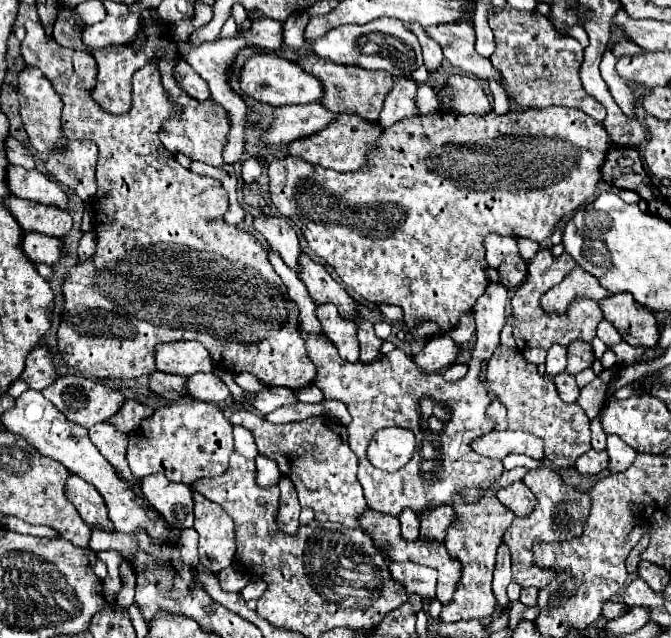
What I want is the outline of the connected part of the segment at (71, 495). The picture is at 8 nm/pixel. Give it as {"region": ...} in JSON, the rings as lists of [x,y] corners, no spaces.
{"region":[[[70,474],[66,480],[66,496],[76,506],[78,514],[92,530],[114,532],[108,520],[104,498],[98,494],[98,490],[92,484],[78,478],[76,474]]]}

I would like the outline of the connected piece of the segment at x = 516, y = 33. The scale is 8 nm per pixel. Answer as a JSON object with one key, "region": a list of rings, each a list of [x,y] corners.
{"region":[[[508,2],[504,4],[502,10],[494,10],[494,8],[488,10],[488,24],[490,24],[490,28],[494,32],[494,40],[496,40],[496,50],[494,50],[494,56],[490,56],[490,62],[494,58],[494,68],[502,74],[502,86],[518,106],[522,106],[522,108],[546,108],[546,106],[556,104],[556,106],[578,108],[598,122],[604,120],[606,108],[592,96],[586,94],[582,88],[580,66],[584,62],[584,48],[578,40],[574,40],[570,36],[560,36],[554,30],[554,26],[550,24],[550,20],[546,16],[542,16],[540,12],[516,10]]]}

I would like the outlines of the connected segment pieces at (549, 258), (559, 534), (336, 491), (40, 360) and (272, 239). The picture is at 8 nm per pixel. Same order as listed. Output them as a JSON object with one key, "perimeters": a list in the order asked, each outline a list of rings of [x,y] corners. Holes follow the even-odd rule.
{"perimeters":[[[[548,248],[540,250],[534,260],[528,264],[528,278],[512,292],[512,316],[514,316],[514,324],[512,324],[512,334],[514,340],[518,344],[520,350],[524,348],[544,348],[548,350],[554,344],[560,346],[568,346],[574,340],[588,340],[592,342],[592,338],[596,336],[596,326],[598,322],[604,318],[600,306],[592,300],[578,300],[566,316],[554,316],[554,314],[544,314],[544,310],[540,308],[540,296],[550,288],[559,284],[564,277],[576,266],[572,256],[568,256],[566,252],[560,258],[554,258],[552,252]]],[[[552,468],[530,472],[522,478],[522,482],[536,494],[538,504],[532,514],[526,518],[516,518],[512,526],[504,534],[504,544],[510,548],[512,554],[512,580],[518,582],[522,588],[534,586],[544,588],[548,582],[556,578],[556,568],[544,568],[532,560],[532,546],[536,542],[564,542],[582,536],[584,532],[584,518],[588,518],[590,512],[590,496],[586,492],[578,492],[572,486],[564,484],[560,474],[556,474]],[[548,472],[548,482],[538,482],[538,474]],[[536,478],[536,480],[534,480]]],[[[246,408],[234,412],[230,416],[230,422],[252,432],[258,452],[278,462],[280,472],[294,482],[300,504],[312,508],[316,512],[316,520],[330,520],[340,522],[346,528],[360,528],[358,516],[366,512],[368,506],[356,478],[358,460],[348,446],[346,426],[332,422],[330,418],[308,418],[290,424],[270,424]]],[[[36,346],[26,358],[26,368],[20,376],[32,390],[44,390],[58,378],[58,370],[54,366],[54,356],[46,346]]],[[[254,218],[254,230],[266,238],[268,246],[284,260],[288,268],[298,272],[302,248],[298,244],[296,230],[284,218]]]]}

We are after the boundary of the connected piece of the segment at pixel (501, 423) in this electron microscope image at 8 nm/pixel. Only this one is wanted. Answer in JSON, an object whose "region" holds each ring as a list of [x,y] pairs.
{"region":[[[492,400],[492,404],[490,404],[490,408],[488,408],[488,416],[492,416],[494,420],[496,420],[496,430],[506,430],[506,408],[504,408],[504,404],[500,402],[500,400]]]}

